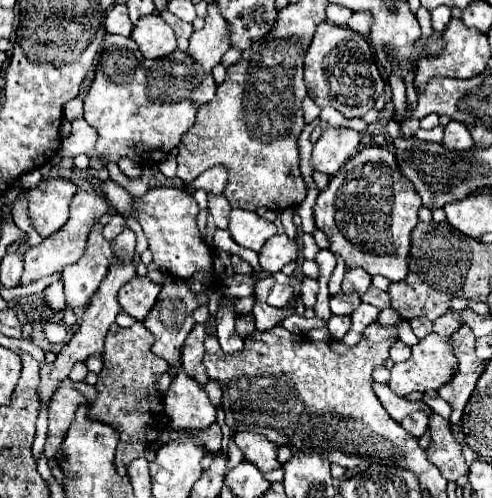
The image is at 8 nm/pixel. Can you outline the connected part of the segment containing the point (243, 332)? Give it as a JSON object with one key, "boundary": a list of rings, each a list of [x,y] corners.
{"boundary":[[[237,315],[237,333],[241,337],[251,335],[253,329],[255,329],[255,323],[253,323],[253,317],[251,315]]]}

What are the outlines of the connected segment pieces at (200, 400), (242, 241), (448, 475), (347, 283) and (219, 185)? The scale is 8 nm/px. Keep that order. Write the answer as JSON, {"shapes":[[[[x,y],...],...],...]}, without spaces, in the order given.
{"shapes":[[[[171,365],[169,373],[173,381],[163,399],[169,429],[173,431],[197,431],[215,423],[215,405],[205,389],[183,369],[183,365]]],[[[247,209],[231,211],[229,231],[237,245],[251,249],[251,251],[259,251],[267,239],[277,235],[277,229],[271,221],[259,217],[255,211],[247,211]]],[[[431,415],[429,419],[428,460],[432,462],[447,481],[457,481],[461,475],[469,473],[463,457],[461,441],[453,435],[451,425],[441,415]]],[[[349,269],[343,279],[343,293],[363,295],[371,287],[371,275],[363,269]]],[[[215,165],[211,169],[207,169],[205,173],[201,173],[193,183],[189,183],[187,187],[193,189],[205,189],[207,193],[223,193],[227,185],[227,167],[223,165]]]]}

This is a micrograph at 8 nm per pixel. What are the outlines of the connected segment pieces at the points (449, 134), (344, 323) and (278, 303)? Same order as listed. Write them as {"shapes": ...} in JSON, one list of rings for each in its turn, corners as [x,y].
{"shapes":[[[[451,121],[451,123],[445,127],[443,147],[445,147],[445,149],[467,151],[467,149],[473,149],[473,137],[471,137],[469,129],[467,129],[461,121]]],[[[333,315],[333,317],[329,319],[329,323],[327,323],[327,329],[329,329],[331,337],[337,339],[337,341],[343,339],[343,335],[349,331],[349,327],[351,327],[351,317],[339,317],[339,315]]],[[[275,285],[267,297],[267,303],[271,307],[287,307],[293,301],[293,289],[287,285]]]]}

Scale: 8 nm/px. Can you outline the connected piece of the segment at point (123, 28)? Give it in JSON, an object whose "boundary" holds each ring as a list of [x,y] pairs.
{"boundary":[[[115,5],[107,11],[105,29],[107,29],[107,33],[115,33],[115,35],[125,35],[125,37],[131,35],[133,23],[127,17],[127,7],[125,5]]]}

